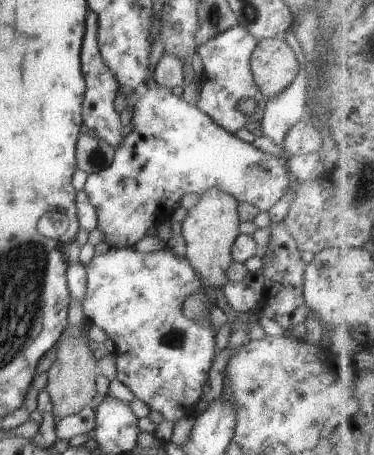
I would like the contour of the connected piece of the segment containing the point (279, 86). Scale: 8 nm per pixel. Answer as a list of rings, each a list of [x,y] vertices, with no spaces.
[[[277,35],[256,42],[249,54],[249,68],[266,99],[285,90],[299,71],[293,50]]]

